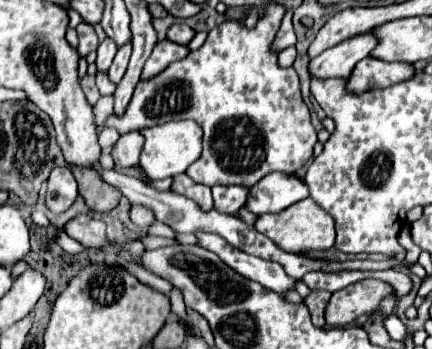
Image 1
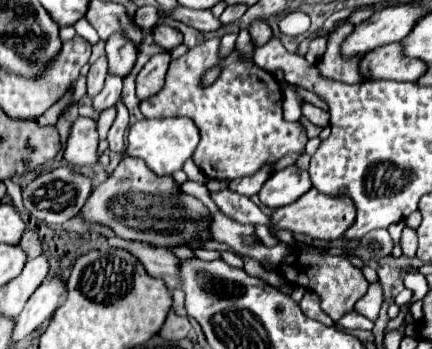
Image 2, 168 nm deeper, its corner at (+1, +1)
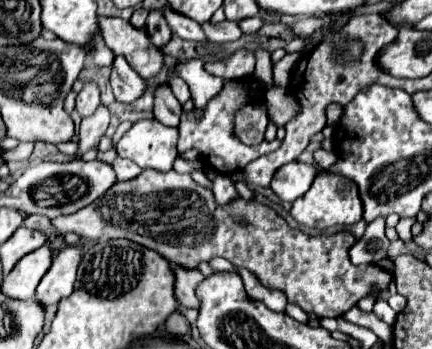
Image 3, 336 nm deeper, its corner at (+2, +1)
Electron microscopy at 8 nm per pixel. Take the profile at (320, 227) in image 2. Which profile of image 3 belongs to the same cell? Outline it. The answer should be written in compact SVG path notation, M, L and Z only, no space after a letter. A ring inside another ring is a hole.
M321 172L321 174L315 178L313 186L309 188L309 192L303 194L301 198L297 198L297 200L293 202L291 216L293 216L299 224L305 224L305 226L317 228L317 230L325 230L325 228L331 228L331 226L341 226L341 228L353 226L353 224L357 224L357 222L361 220L361 216L363 216L363 204L361 204L361 198L359 198L357 184L351 182L349 178Z

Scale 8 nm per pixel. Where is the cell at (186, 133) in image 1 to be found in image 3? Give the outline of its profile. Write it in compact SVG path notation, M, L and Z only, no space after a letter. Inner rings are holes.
M139 120L135 122L119 140L117 154L121 158L133 160L141 168L153 168L159 172L169 172L173 168L177 152L179 130L161 124L159 120Z

